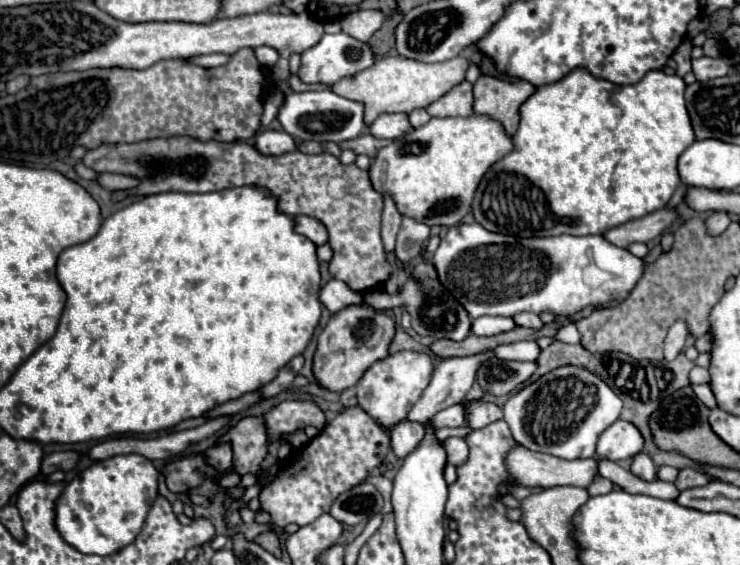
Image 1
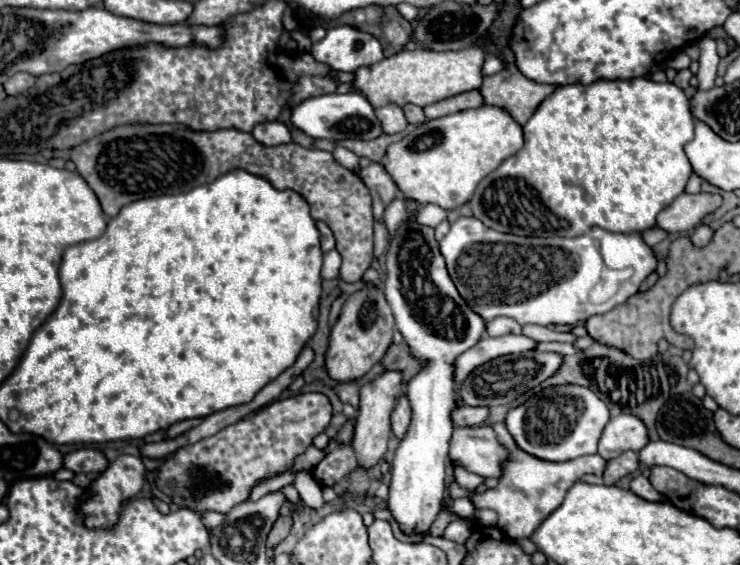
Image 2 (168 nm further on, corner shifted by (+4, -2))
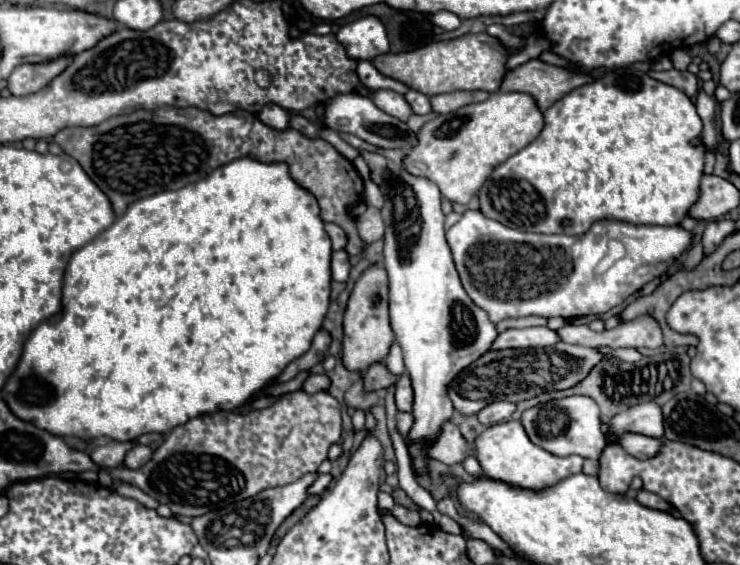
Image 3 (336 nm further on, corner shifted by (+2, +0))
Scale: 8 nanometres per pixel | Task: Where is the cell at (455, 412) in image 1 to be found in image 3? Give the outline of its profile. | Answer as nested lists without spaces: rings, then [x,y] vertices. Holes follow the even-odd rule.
[[[494,402],[478,412],[478,420],[486,426],[492,426],[492,424],[508,420],[508,416],[512,416],[514,410],[516,410],[516,404],[512,402]]]

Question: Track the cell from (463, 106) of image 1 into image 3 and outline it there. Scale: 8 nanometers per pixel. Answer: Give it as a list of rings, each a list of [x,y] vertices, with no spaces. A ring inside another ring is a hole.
[[[458,90],[458,92],[450,92],[450,94],[436,94],[432,96],[432,110],[438,114],[448,114],[454,112],[466,104],[472,102],[484,102],[490,94],[484,90],[476,90],[476,92],[466,92],[466,90]]]

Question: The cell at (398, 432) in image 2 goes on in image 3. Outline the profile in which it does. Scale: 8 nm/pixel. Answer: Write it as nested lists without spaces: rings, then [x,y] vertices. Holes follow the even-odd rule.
[[[404,372],[396,382],[396,406],[398,410],[412,410],[412,402],[414,402],[412,382],[410,382],[410,376]]]

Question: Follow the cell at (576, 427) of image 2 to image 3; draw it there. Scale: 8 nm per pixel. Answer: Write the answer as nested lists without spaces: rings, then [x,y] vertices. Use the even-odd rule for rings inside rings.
[[[570,396],[562,400],[552,400],[546,404],[538,404],[534,408],[528,408],[522,414],[522,426],[528,434],[528,438],[548,450],[554,456],[570,456],[578,454],[582,458],[598,460],[600,452],[606,446],[606,438],[600,430],[600,410],[598,404],[592,398],[586,396]]]

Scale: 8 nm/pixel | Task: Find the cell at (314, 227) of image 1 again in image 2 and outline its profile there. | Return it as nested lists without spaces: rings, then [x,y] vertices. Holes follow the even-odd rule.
[[[316,222],[316,228],[320,232],[320,242],[322,242],[322,252],[328,252],[334,248],[334,236],[332,236],[332,230],[324,224],[324,222]]]

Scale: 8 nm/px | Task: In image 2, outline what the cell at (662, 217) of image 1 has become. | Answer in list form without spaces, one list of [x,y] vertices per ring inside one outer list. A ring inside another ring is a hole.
[[[680,194],[668,208],[664,208],[654,228],[666,230],[670,234],[688,232],[700,224],[700,220],[722,204],[720,196],[714,194]]]

